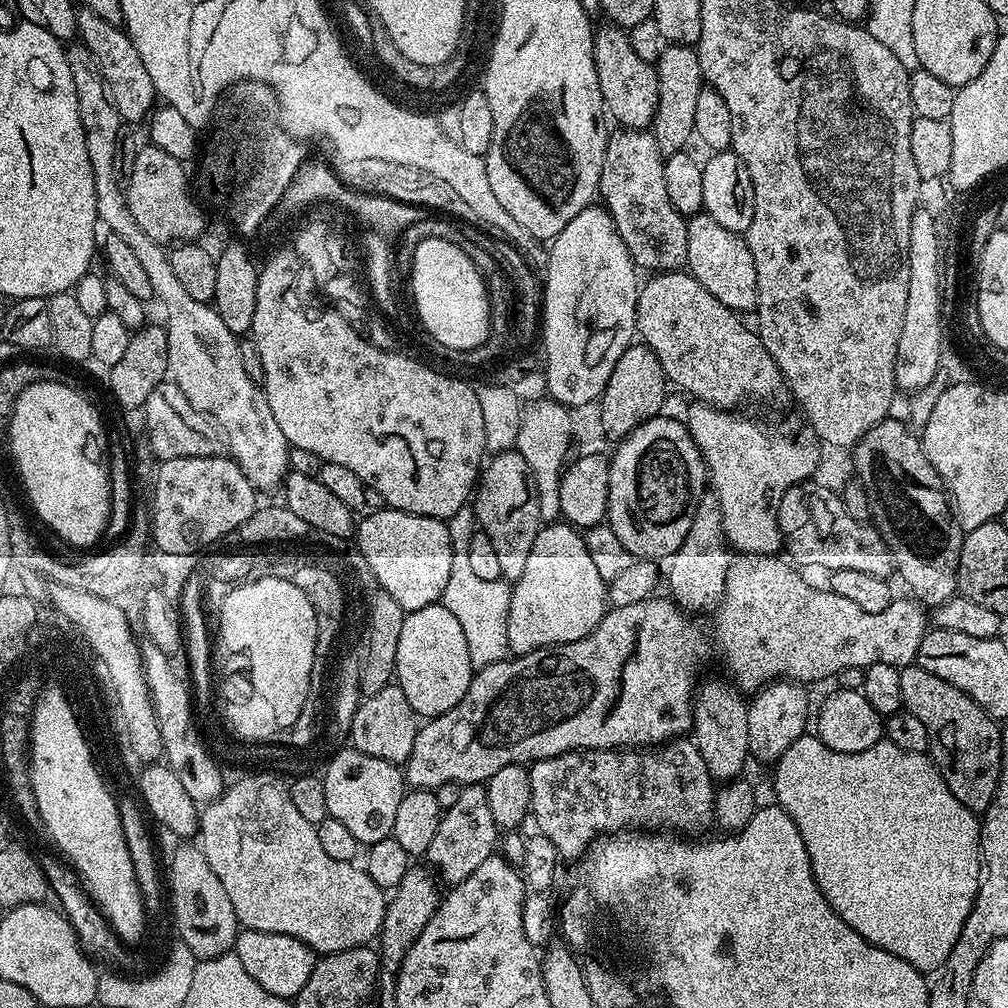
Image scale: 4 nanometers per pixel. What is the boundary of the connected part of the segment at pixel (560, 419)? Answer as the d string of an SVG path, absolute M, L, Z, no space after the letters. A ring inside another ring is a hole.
M543 397L523 407L515 449L526 458L538 490L541 523L555 523L560 517L560 479L566 466L572 438L571 411L551 397Z

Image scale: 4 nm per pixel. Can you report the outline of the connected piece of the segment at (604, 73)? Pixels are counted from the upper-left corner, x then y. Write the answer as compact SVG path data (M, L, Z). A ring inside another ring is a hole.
M604 22L601 28L599 25L595 29L592 49L607 115L611 119L613 116L621 129L647 129L656 117L658 106L658 74L655 67L638 58L630 46L627 31L611 22Z

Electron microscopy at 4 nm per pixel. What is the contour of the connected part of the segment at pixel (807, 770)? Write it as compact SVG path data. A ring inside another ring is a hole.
M805 734L799 736L790 746L790 750L786 750L786 754L782 754L779 760L775 761L774 768L776 768L776 773L772 776L772 788L776 791L775 803L779 805L779 807L784 808L786 814L790 814L790 818L794 818L794 826L798 826L798 834L802 834L802 842L806 842L806 854L810 854L810 866L814 870L814 878L818 882L818 886L822 890L826 902L830 902L830 906L839 914L842 918L842 922L846 922L846 926L858 930L858 934L862 934L862 938L866 938L866 942L870 942L874 946L878 946L898 958L902 958L906 962L910 962L910 966L914 966L920 972L932 974L940 969L946 962L950 950L954 950L954 942L958 942L958 934L962 934L962 926L966 926L966 918L974 906L974 898L978 894L978 886L982 882L980 878L980 870L982 867L980 863L980 820L978 819L977 813L971 812L966 806L962 806L962 802L958 802L958 798L954 798L954 794L950 794L950 786L946 786L942 774L936 769L936 765L932 763L927 755L910 754L906 750L894 746L894 742L883 738L874 746L870 746L870 750L862 750L861 752L839 752L838 750L830 750L827 748L819 736L815 734Z

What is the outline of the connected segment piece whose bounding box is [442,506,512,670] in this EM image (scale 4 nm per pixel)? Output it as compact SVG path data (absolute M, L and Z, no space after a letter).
M471 507L459 508L447 521L450 542L452 543L452 565L450 566L450 582L446 582L442 602L454 618L462 626L462 634L466 634L466 646L470 650L470 662L473 669L494 666L494 662L505 659L510 649L506 638L506 622L510 614L510 598L512 584L501 578L487 580L477 578L470 567L470 538L477 531L476 513Z

